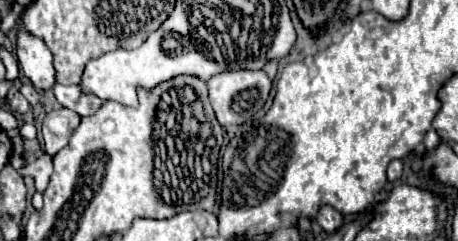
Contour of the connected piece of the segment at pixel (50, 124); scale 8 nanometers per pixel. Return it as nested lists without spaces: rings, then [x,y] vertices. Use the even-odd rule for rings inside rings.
[[[68,108],[52,110],[50,114],[46,114],[42,124],[46,154],[54,156],[58,150],[62,150],[68,144],[68,138],[78,124],[80,124],[80,116]]]

